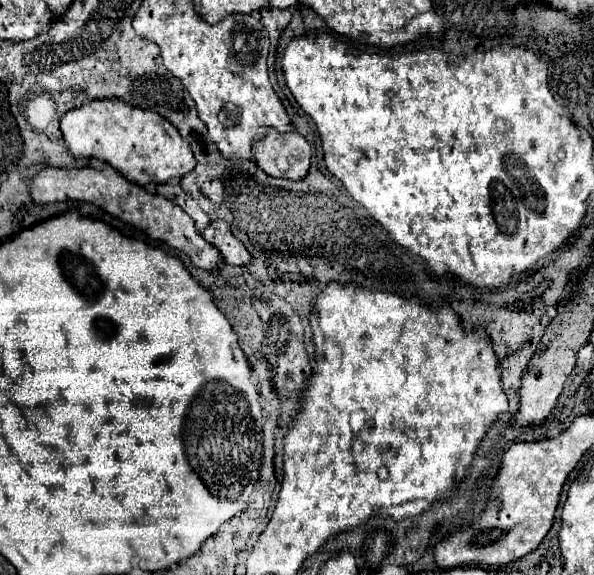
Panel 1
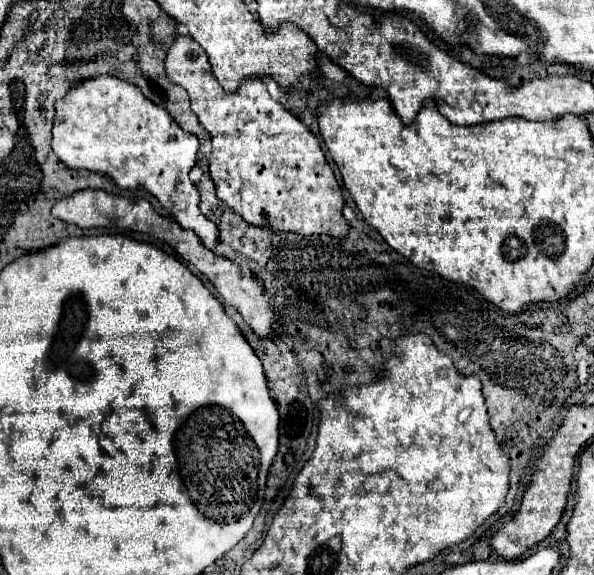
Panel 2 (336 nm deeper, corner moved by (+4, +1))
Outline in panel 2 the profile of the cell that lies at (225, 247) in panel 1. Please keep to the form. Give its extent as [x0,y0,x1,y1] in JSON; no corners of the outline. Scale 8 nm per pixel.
[52,76,220,250]

